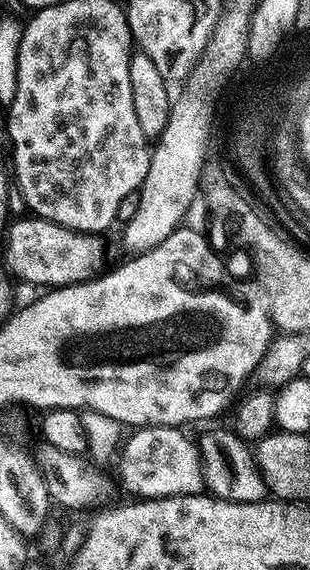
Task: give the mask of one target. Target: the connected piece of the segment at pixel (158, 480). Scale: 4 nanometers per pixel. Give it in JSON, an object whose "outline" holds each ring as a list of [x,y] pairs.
{"outline":[[[147,426],[144,428],[134,428],[131,431],[131,436],[127,435],[125,439],[121,441],[120,451],[116,456],[116,463],[118,462],[118,480],[122,483],[122,488],[126,492],[131,492],[131,497],[141,498],[143,500],[159,500],[160,498],[168,498],[169,496],[196,496],[203,491],[204,485],[202,482],[202,463],[200,462],[200,456],[198,454],[197,443],[193,439],[189,440],[185,436],[181,427],[175,426],[173,428],[163,428],[161,426]]]}

